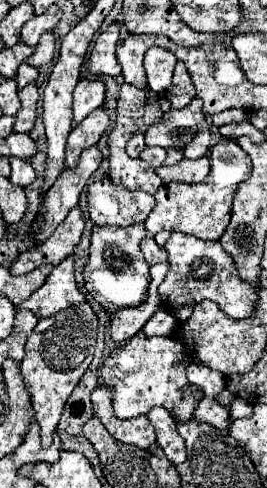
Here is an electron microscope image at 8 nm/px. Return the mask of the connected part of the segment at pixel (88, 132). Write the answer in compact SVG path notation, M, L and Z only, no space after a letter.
M97 108L93 110L93 114L89 114L79 126L75 126L67 138L67 158L65 158L65 166L73 168L77 164L77 158L81 154L81 150L85 150L85 146L93 146L99 142L101 134L109 128L111 120L105 108Z

